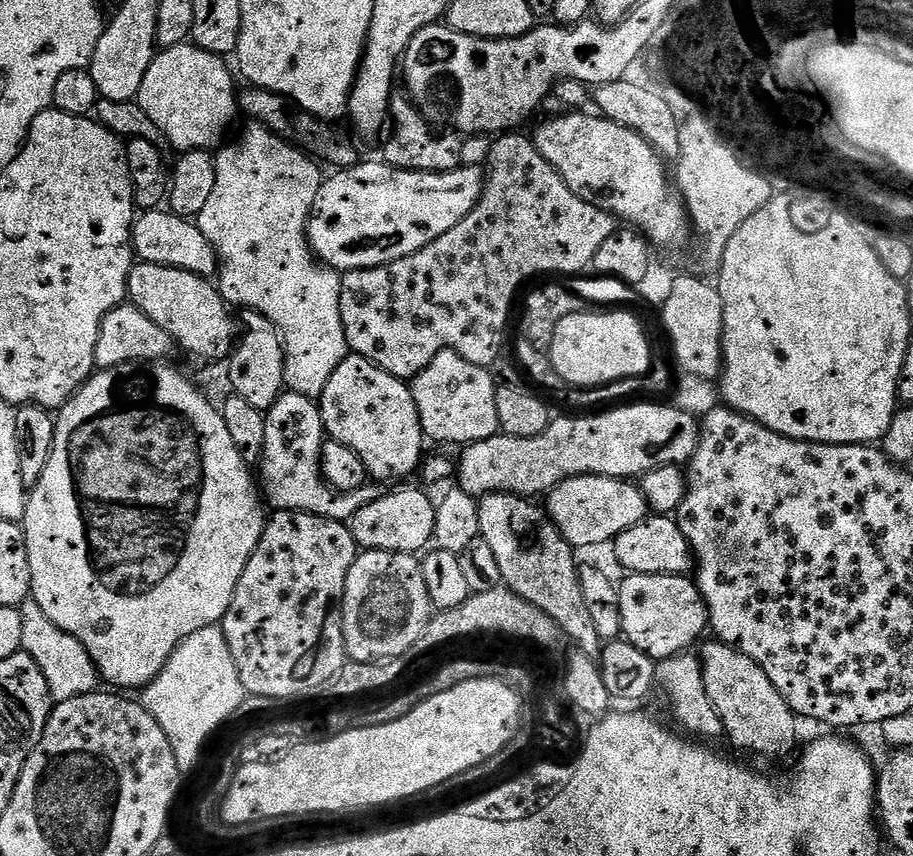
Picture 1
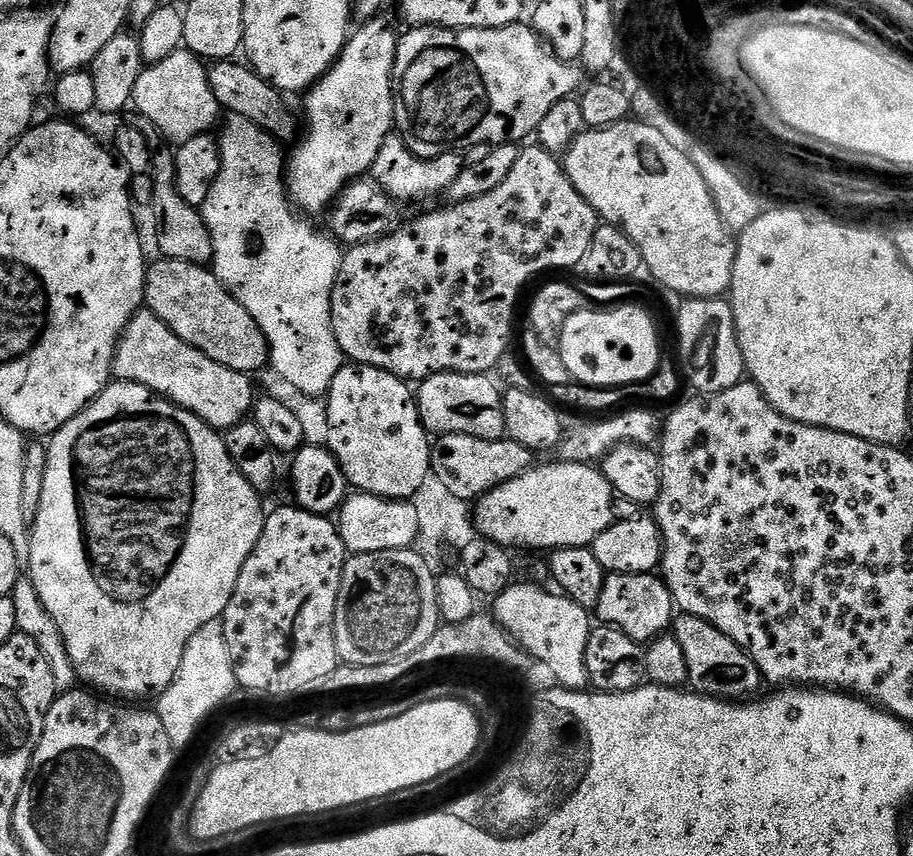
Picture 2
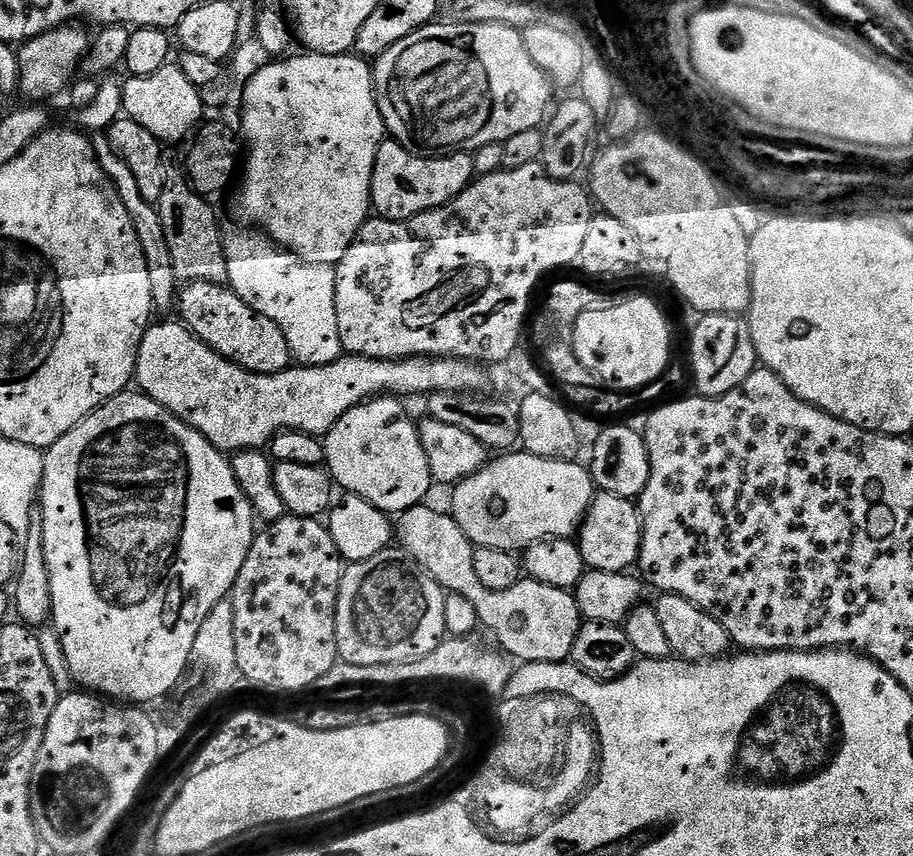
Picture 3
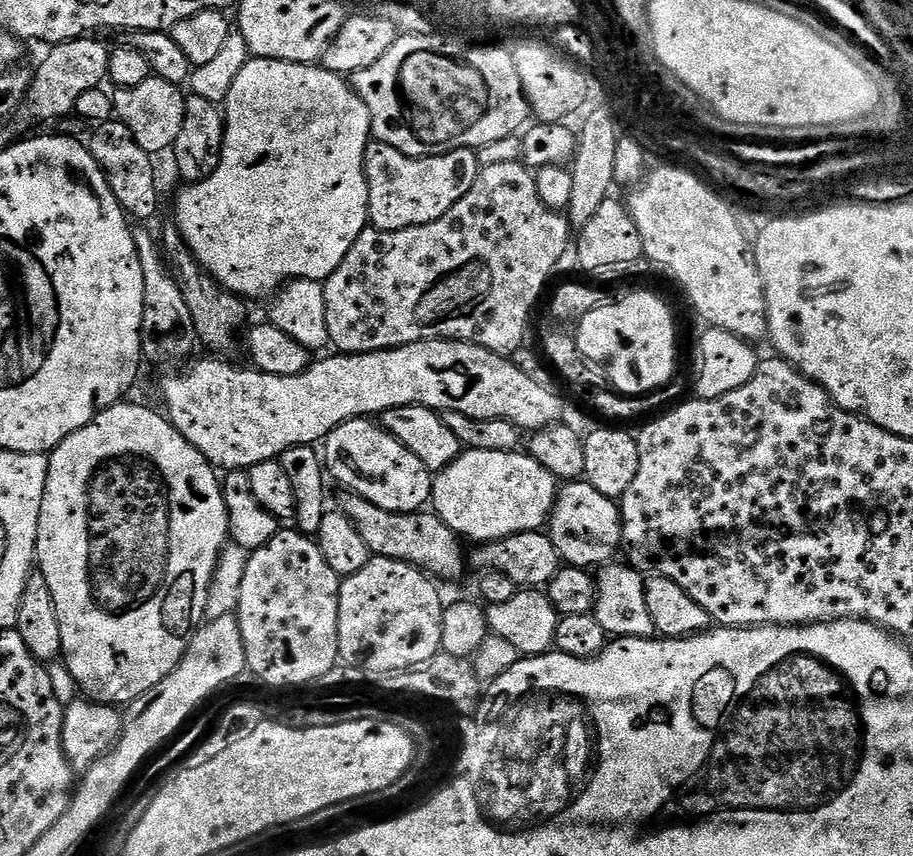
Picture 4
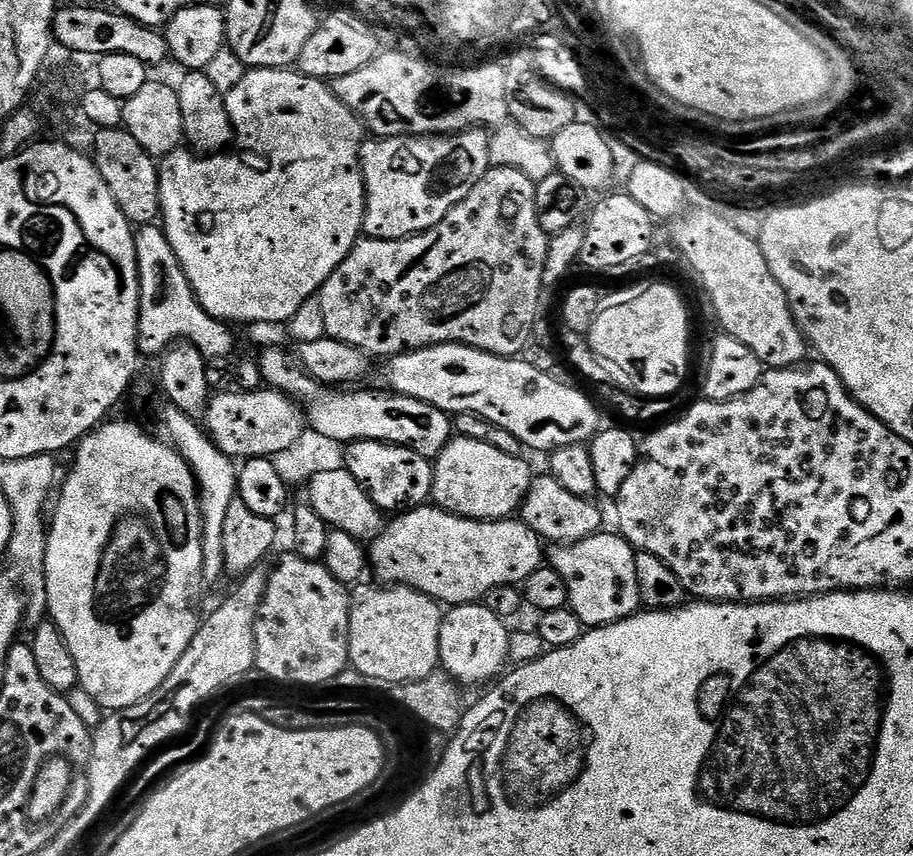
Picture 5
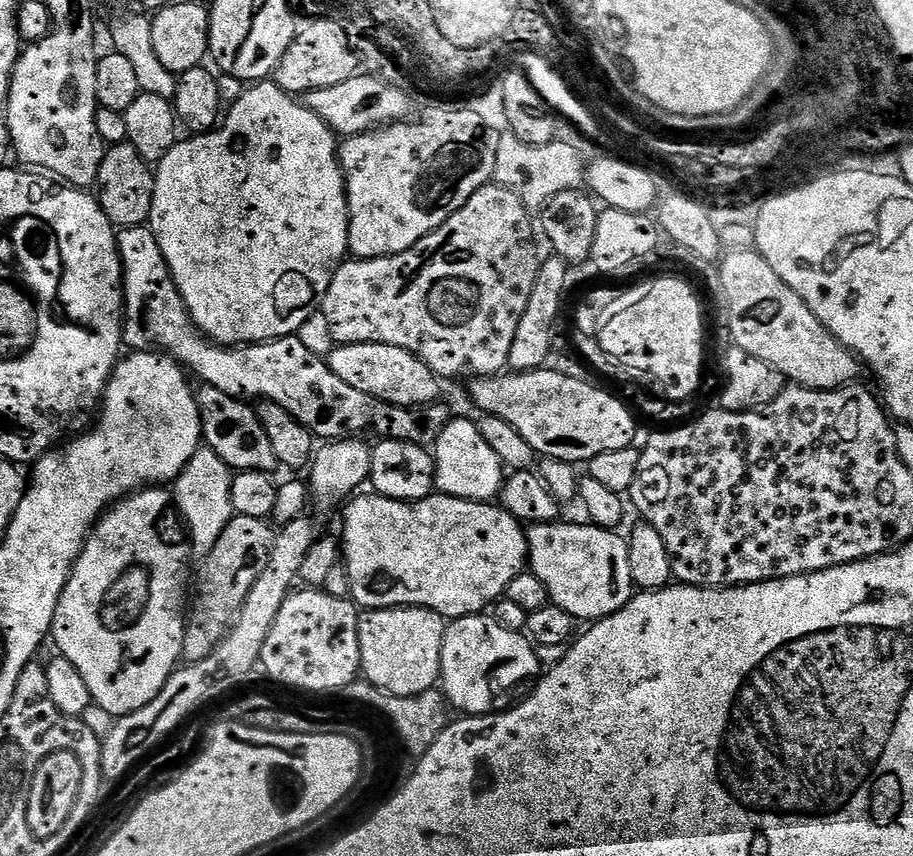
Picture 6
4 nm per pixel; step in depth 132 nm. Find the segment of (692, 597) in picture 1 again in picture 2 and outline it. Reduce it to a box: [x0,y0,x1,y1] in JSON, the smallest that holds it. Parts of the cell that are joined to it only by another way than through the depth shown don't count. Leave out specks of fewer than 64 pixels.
[594,574,674,646]

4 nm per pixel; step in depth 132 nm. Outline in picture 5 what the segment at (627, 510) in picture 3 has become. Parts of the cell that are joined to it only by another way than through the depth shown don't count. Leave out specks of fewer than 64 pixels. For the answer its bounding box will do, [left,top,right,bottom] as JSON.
[518,474,605,545]

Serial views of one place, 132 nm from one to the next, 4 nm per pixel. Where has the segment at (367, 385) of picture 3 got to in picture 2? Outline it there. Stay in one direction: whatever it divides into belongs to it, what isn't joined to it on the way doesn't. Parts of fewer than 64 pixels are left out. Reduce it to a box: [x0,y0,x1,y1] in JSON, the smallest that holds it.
[112,310,254,430]

